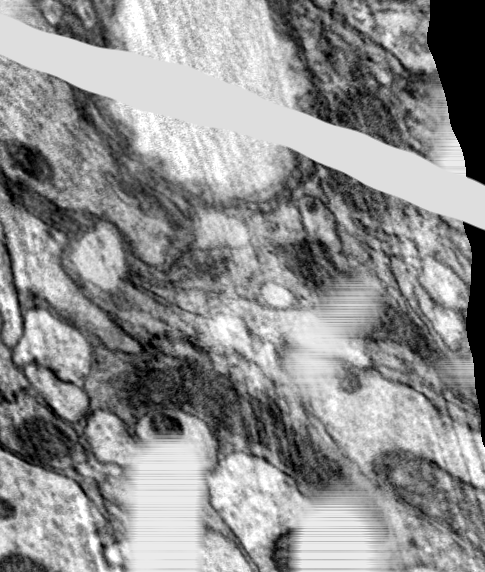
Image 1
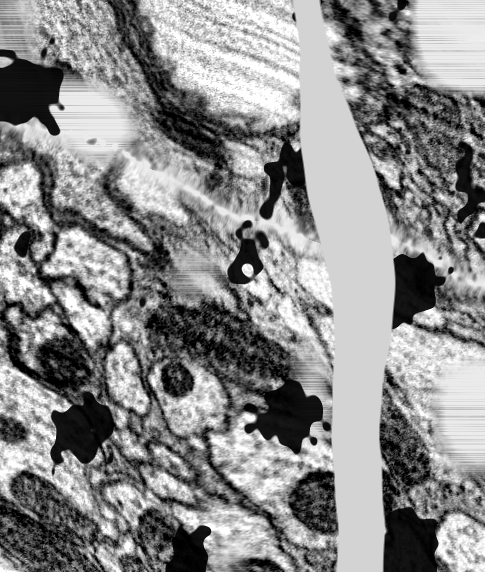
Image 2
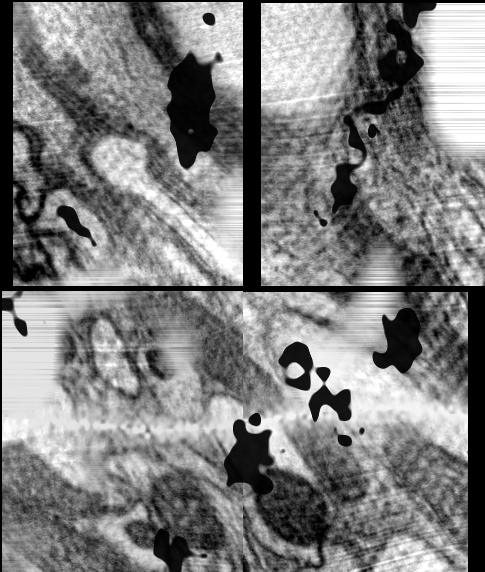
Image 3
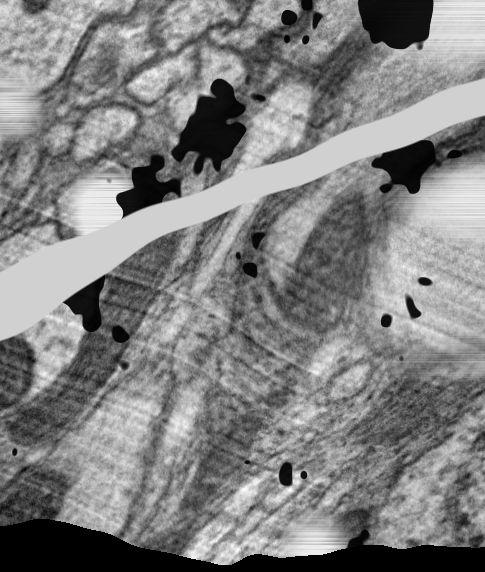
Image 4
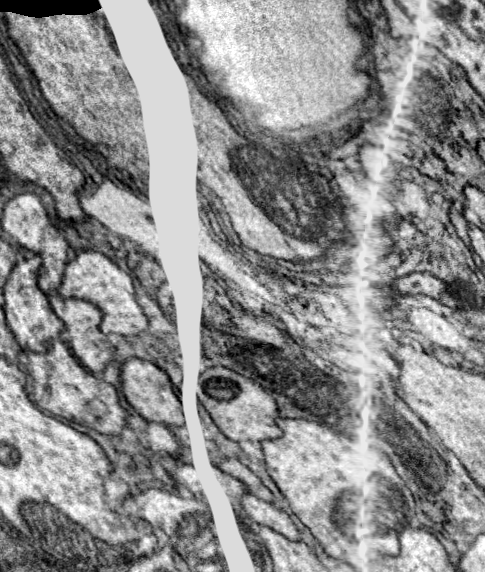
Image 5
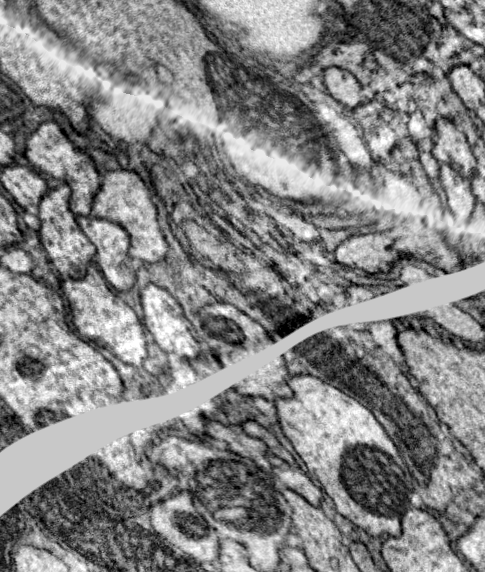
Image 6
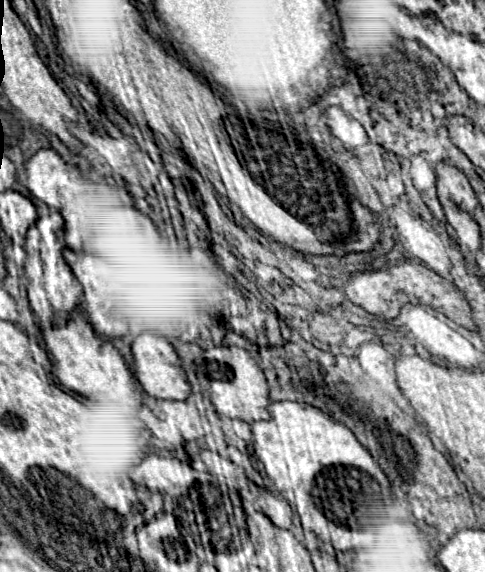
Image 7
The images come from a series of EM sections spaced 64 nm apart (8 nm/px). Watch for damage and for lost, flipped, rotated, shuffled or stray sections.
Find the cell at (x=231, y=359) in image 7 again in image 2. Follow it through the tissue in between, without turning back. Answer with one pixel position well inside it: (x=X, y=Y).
(x=192, y=405)

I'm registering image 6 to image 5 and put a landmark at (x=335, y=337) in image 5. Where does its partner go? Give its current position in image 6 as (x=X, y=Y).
(x=323, y=276)

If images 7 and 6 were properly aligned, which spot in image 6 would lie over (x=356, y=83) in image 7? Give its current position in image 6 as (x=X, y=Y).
(x=350, y=31)

